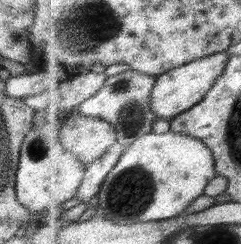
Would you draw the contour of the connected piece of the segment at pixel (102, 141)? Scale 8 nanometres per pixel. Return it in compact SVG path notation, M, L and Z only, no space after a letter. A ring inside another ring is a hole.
M74 113L62 120L63 144L70 152L77 153L86 165L103 158L119 142L119 132L115 125L99 117Z

